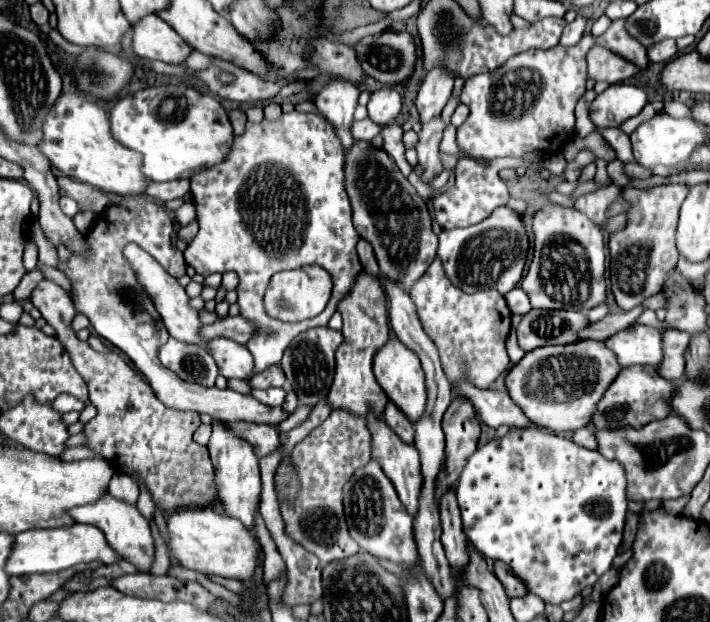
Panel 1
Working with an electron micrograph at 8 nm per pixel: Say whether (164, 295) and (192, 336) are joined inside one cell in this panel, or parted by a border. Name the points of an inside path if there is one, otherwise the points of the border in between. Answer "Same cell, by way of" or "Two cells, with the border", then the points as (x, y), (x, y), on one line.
Same cell, by way of (177, 319), (186, 327)

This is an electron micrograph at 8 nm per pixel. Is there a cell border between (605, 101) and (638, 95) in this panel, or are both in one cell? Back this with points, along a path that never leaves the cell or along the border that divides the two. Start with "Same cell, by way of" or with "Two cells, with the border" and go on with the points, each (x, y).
Same cell, by way of (621, 98)

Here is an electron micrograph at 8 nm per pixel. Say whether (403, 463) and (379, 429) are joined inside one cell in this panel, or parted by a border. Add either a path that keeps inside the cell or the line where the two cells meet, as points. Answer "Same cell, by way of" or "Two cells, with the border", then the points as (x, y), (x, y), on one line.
Same cell, by way of (395, 444)

